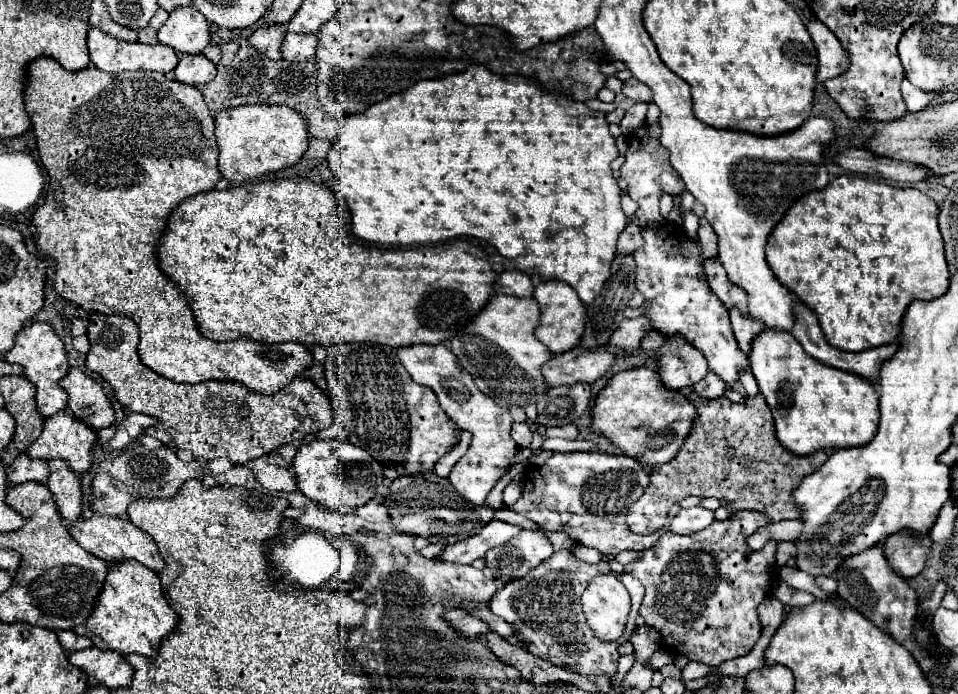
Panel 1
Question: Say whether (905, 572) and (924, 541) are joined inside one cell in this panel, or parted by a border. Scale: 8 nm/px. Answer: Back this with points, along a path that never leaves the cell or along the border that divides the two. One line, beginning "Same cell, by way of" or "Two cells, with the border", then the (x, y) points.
Same cell, by way of (905, 551)

